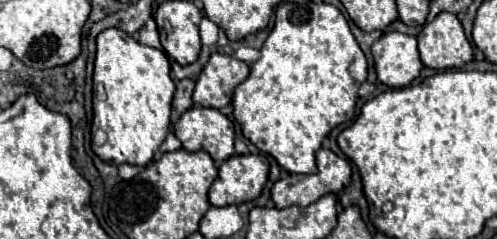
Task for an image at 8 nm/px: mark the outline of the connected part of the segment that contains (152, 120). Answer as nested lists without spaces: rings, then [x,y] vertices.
[[[106,28],[98,34],[92,80],[93,151],[108,164],[146,166],[170,132],[174,82],[166,54],[136,42],[120,28]]]

